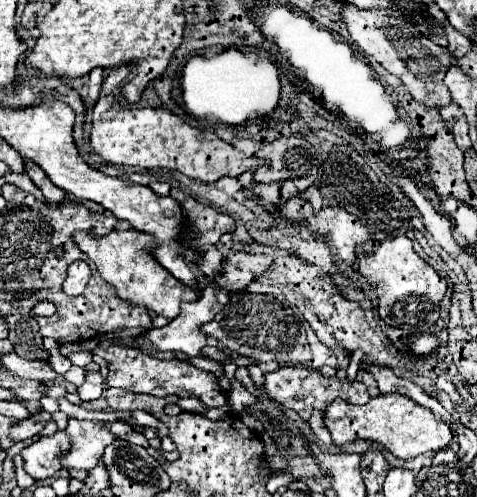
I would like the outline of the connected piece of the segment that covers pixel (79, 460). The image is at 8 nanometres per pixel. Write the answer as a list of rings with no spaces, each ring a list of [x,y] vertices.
[[[68,420],[66,426],[70,448],[60,456],[62,470],[92,470],[98,460],[102,458],[104,448],[116,438],[106,428],[96,426],[94,422],[80,422],[80,420]]]

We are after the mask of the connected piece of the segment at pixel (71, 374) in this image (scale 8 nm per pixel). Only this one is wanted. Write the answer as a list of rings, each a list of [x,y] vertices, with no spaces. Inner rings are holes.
[[[72,366],[72,368],[64,374],[64,378],[66,378],[70,384],[74,384],[74,386],[82,386],[82,384],[84,384],[84,374],[86,374],[86,370]]]

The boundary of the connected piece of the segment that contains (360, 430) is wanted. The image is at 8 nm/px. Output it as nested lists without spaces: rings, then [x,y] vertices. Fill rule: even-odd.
[[[400,394],[376,396],[370,398],[364,406],[350,406],[344,400],[334,400],[326,408],[324,422],[336,446],[346,446],[356,440],[368,440],[382,444],[398,460],[412,460],[424,452],[438,452],[452,440],[452,430],[448,424],[436,422],[434,414],[428,408],[422,408]]]

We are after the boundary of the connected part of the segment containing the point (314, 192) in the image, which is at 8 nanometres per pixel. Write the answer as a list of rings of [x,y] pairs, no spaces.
[[[310,186],[308,190],[302,194],[302,198],[312,204],[314,212],[320,212],[320,208],[322,208],[322,196],[320,196],[320,192],[318,192],[318,186]]]

